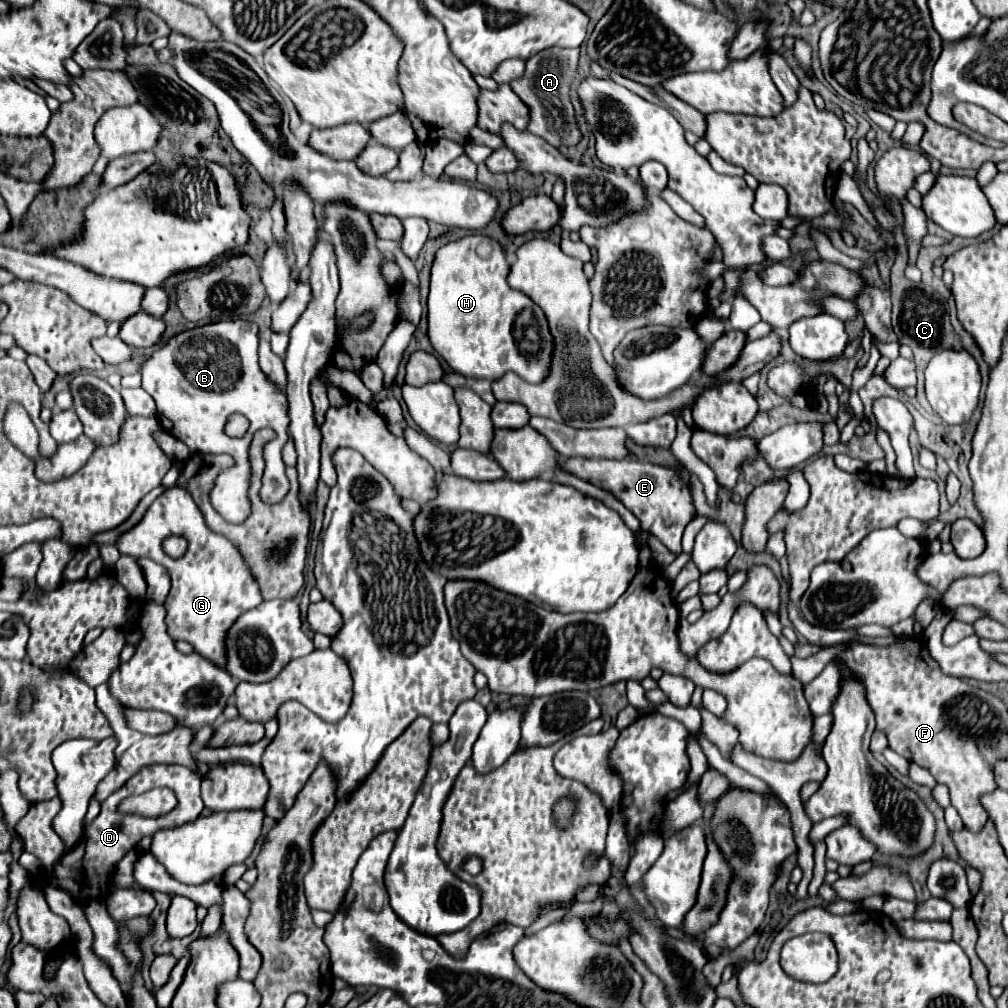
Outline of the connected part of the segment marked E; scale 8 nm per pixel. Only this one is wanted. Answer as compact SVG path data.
M568 458L558 466L580 480L596 484L612 492L638 520L644 530L654 534L672 554L682 554L682 532L686 524L696 516L688 486L678 478L672 468L644 464L638 460L598 460L598 458Z

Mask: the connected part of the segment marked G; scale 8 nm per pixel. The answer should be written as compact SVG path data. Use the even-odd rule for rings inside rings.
M168 488L148 508L144 518L128 530L116 544L120 554L138 558L146 556L162 564L170 578L172 588L164 602L166 626L172 640L186 640L198 654L208 658L220 668L226 668L226 636L232 624L248 610L262 602L256 580L252 578L240 552L222 534L214 534L204 526L200 508L192 502L192 496L184 488ZM178 534L188 538L188 550L182 558L174 560L162 550L162 538Z

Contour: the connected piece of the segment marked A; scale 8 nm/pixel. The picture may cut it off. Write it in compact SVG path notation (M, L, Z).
M548 48L540 54L526 60L524 74L512 82L516 94L528 102L528 108L532 110L532 122L528 126L528 132L544 138L552 146L576 146L582 138L576 112L570 102L570 86L572 78L578 74L578 58L580 48Z

